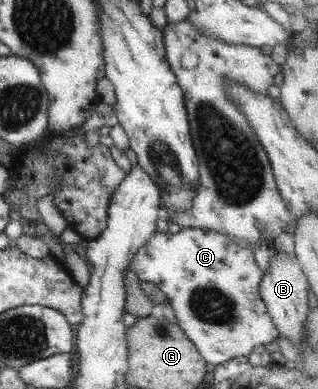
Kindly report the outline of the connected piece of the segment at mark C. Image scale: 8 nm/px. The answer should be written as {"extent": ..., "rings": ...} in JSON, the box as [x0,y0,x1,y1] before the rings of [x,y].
{"extent":[128,228,279,365],"rings":[[[181,228],[176,233],[169,233],[168,231],[154,232],[150,235],[148,242],[144,246],[141,246],[134,254],[132,262],[129,264],[128,270],[132,270],[136,273],[136,276],[141,281],[151,282],[155,284],[166,297],[167,302],[169,302],[172,310],[174,312],[175,323],[178,324],[179,328],[182,328],[182,332],[186,334],[186,338],[196,346],[198,354],[205,361],[205,363],[212,365],[219,365],[230,359],[237,357],[248,357],[250,352],[254,351],[254,347],[262,347],[278,338],[279,334],[274,327],[271,316],[267,313],[265,304],[259,295],[259,282],[262,278],[262,270],[256,264],[251,250],[247,248],[240,248],[237,244],[234,244],[230,239],[227,238],[225,234],[220,234],[215,230],[208,230],[200,228]]]}

